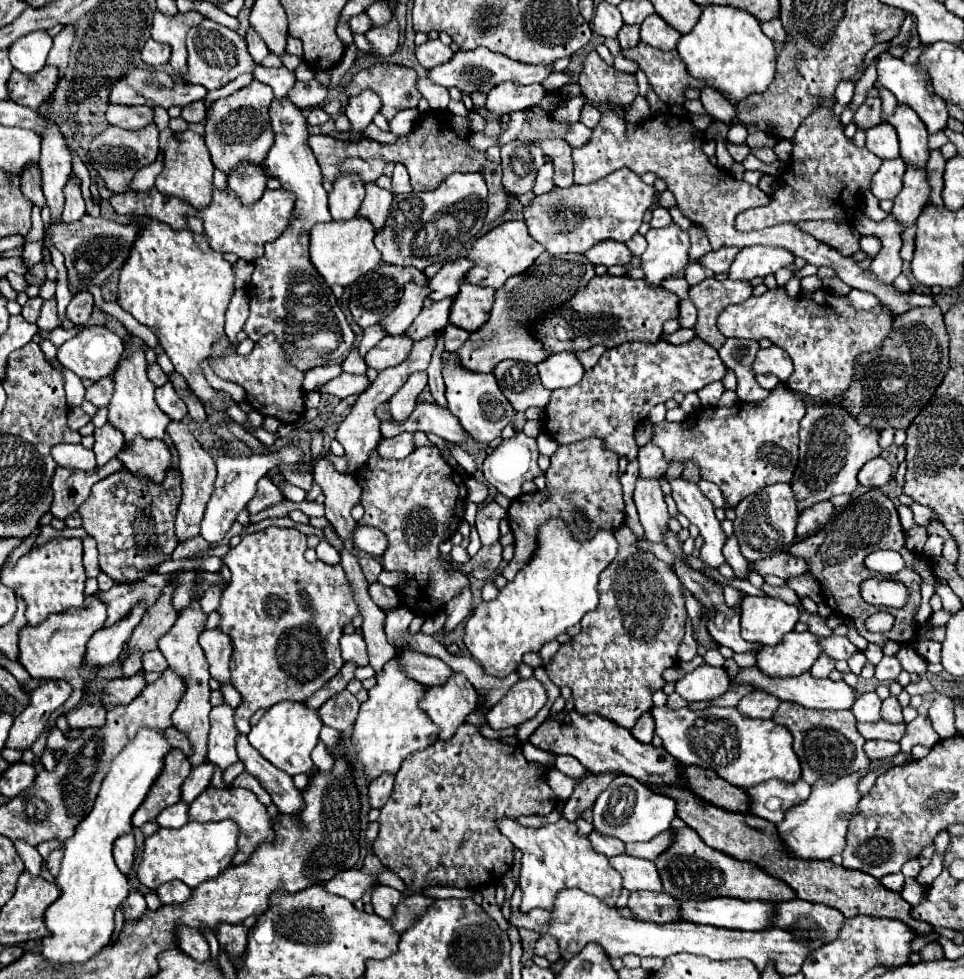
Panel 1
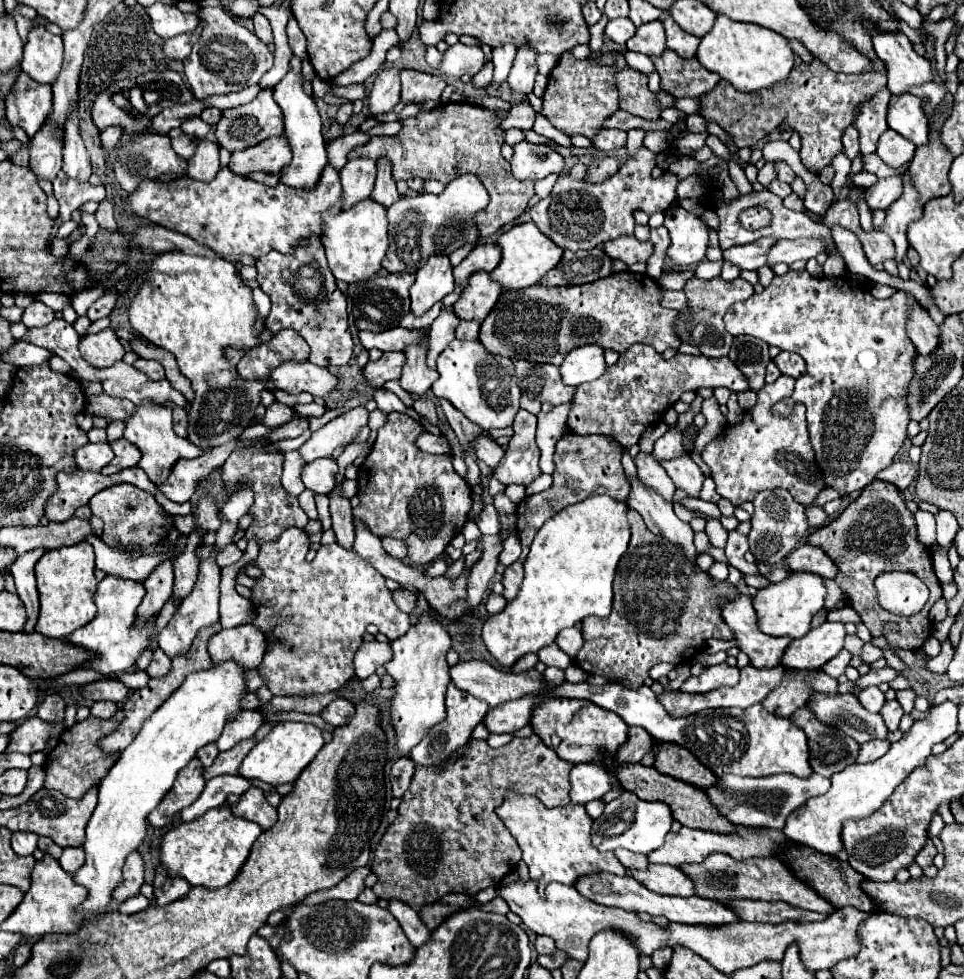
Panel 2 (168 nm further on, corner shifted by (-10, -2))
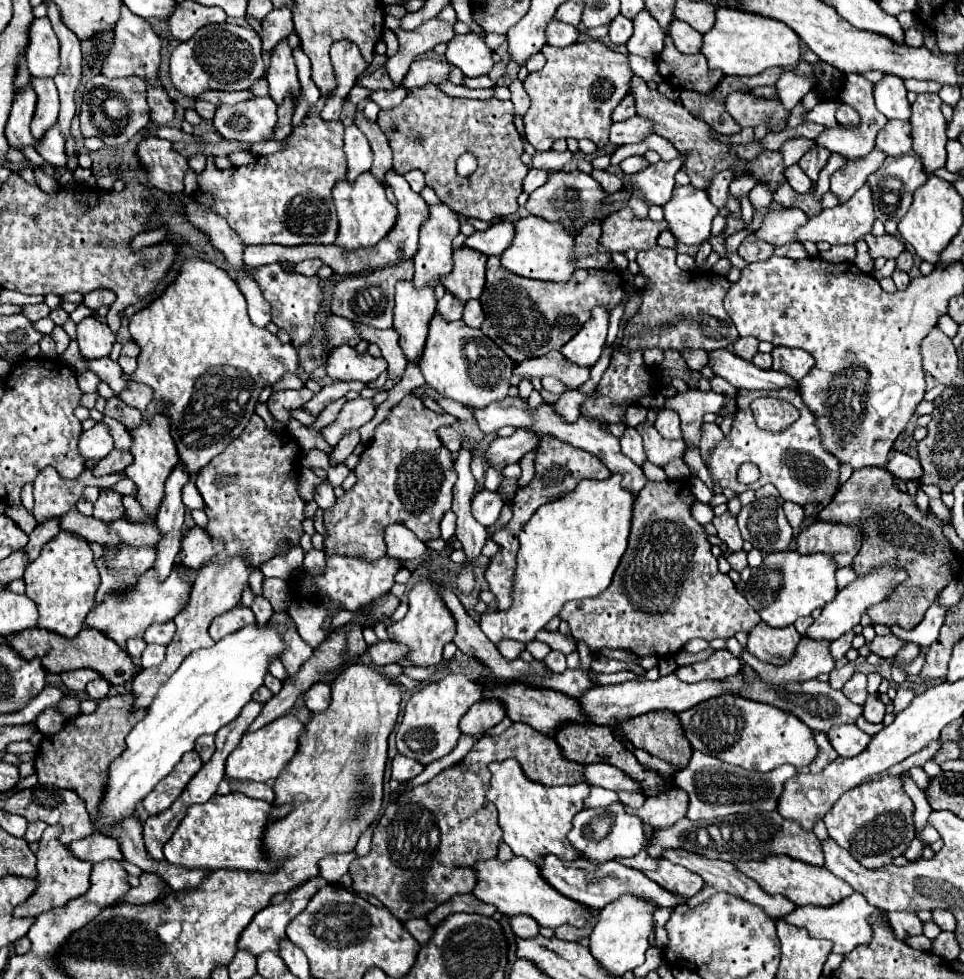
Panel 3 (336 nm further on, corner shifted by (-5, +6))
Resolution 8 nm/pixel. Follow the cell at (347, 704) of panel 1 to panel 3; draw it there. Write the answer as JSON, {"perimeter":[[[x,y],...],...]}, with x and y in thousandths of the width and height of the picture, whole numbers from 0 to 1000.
{"perimeter":[[[328,698],[324,700],[317,708],[315,708],[315,718],[322,726],[326,728],[332,728],[332,726],[338,726],[340,720],[342,720],[342,700],[340,698]]]}

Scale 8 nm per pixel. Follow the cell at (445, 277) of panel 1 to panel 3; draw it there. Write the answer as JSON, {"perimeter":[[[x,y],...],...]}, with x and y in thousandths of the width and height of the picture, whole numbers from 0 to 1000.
{"perimeter":[[[521,226],[521,228],[512,228],[504,236],[494,236],[492,240],[488,240],[483,244],[481,250],[488,254],[494,254],[506,263],[521,260],[531,248],[531,238],[533,238],[533,230],[527,226]]]}

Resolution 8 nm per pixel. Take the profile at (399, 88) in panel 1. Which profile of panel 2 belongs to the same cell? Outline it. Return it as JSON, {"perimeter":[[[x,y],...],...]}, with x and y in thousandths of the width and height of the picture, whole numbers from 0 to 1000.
{"perimeter":[[[418,70],[416,73],[416,101],[418,105],[441,105],[441,103],[455,103],[460,91],[462,91],[462,81],[455,77],[445,77],[437,73],[426,73]]]}

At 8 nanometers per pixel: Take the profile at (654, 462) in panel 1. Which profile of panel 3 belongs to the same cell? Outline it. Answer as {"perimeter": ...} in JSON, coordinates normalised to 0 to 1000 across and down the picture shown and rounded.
{"perimeter":[[[687,418],[683,422],[683,428],[678,432],[680,440],[689,446],[689,448],[707,448],[707,440],[705,440],[705,428],[699,420],[695,418]]]}

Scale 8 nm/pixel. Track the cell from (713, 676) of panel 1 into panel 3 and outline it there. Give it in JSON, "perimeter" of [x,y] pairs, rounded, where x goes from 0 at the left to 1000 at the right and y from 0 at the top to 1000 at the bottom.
{"perimeter":[[[755,663],[741,665],[732,675],[710,679],[701,683],[701,692],[710,698],[724,698],[732,694],[753,694],[770,683],[768,673],[763,673]]]}

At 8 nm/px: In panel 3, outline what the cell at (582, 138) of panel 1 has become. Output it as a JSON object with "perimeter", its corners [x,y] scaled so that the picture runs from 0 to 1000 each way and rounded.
{"perimeter":[[[656,120],[651,124],[635,126],[633,130],[633,146],[637,148],[649,148],[649,146],[664,146],[676,136],[676,126],[672,126],[666,120]]]}

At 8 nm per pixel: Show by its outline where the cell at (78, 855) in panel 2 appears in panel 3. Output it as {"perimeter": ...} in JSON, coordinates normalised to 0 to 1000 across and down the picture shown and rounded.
{"perimeter":[[[98,851],[93,855],[75,859],[71,863],[71,867],[81,877],[93,879],[93,882],[102,882],[102,879],[108,879],[108,877],[127,877],[122,859],[112,855],[112,853],[106,853],[106,851]]]}

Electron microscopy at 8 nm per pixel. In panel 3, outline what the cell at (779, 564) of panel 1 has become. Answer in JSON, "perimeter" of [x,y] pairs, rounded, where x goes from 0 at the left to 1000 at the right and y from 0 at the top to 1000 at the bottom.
{"perimeter":[[[842,534],[826,549],[826,563],[836,565],[855,565],[863,567],[867,579],[880,579],[884,569],[892,561],[892,546],[888,538],[876,538],[869,534]]]}

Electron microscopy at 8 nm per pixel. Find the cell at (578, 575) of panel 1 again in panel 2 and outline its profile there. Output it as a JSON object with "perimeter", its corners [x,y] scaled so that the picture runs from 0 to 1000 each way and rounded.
{"perimeter":[[[615,506],[607,512],[588,516],[584,522],[574,526],[563,538],[557,542],[551,563],[545,573],[545,591],[538,600],[536,610],[526,616],[526,620],[509,628],[501,636],[501,655],[507,667],[524,681],[530,681],[545,667],[557,667],[565,659],[572,659],[578,647],[584,640],[599,638],[609,628],[630,630],[634,626],[636,616],[636,589],[642,571],[650,563],[652,557],[652,532],[650,532],[650,516],[646,512],[638,512],[632,506]]]}

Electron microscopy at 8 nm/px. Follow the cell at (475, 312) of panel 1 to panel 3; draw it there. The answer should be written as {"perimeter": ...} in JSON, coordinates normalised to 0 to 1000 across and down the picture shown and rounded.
{"perimeter":[[[479,252],[471,256],[471,275],[467,281],[459,285],[463,297],[467,297],[479,309],[488,305],[496,305],[502,295],[502,281],[504,281],[504,260]]]}

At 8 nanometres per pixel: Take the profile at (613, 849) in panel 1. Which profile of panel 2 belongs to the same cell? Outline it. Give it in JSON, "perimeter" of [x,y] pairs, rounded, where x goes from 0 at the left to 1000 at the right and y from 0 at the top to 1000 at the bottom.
{"perimeter":[[[640,867],[638,873],[640,873],[640,877],[644,879],[644,884],[646,884],[648,888],[663,888],[663,890],[669,890],[671,884],[673,884],[673,879],[671,879],[669,873],[661,873],[661,871],[657,871],[657,869]]]}

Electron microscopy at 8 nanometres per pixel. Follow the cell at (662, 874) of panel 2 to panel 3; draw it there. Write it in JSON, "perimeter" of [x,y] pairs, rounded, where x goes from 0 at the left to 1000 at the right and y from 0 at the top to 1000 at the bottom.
{"perimeter":[[[683,877],[683,888],[680,890],[670,890],[668,892],[672,898],[680,900],[685,906],[689,906],[695,912],[701,914],[710,914],[710,916],[718,916],[722,914],[730,900],[726,894],[710,888],[707,884],[701,884],[693,877]]]}

